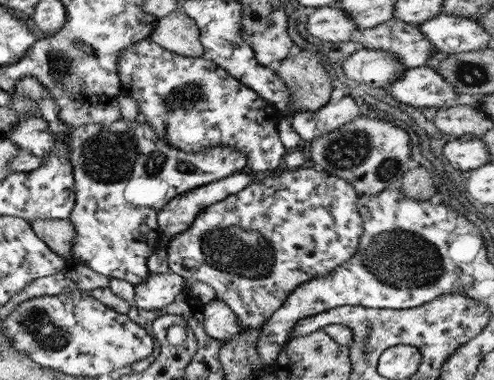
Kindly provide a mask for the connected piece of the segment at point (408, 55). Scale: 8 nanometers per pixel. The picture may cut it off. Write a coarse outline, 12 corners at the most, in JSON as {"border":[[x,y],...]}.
{"border":[[392,17],[360,30],[363,49],[381,49],[407,69],[427,66],[435,47],[417,24]]}

